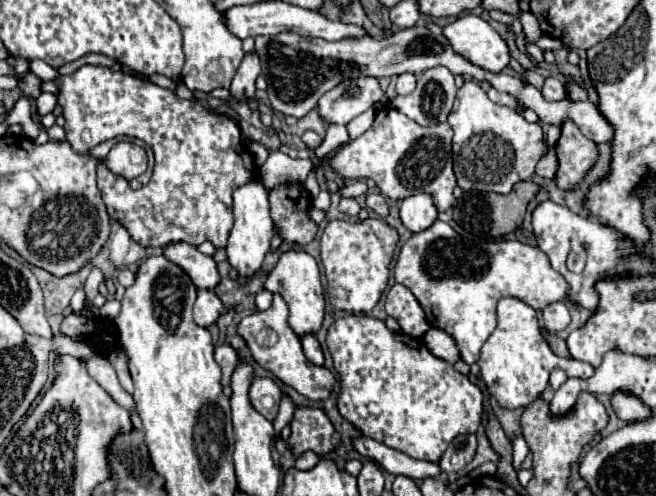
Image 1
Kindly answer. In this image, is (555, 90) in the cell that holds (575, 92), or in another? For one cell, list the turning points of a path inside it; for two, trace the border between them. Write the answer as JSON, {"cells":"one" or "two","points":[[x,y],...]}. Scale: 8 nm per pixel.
{"cells":"two","points":[[562,78],[563,80],[565,80],[566,97]]}

